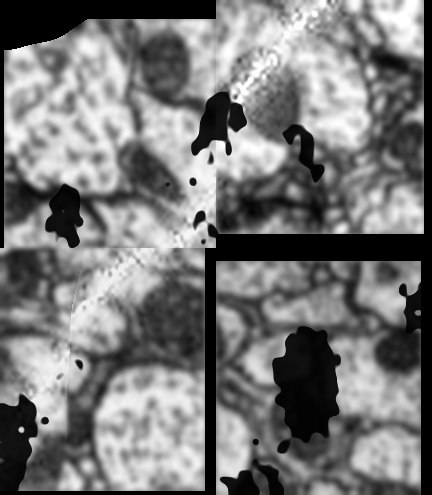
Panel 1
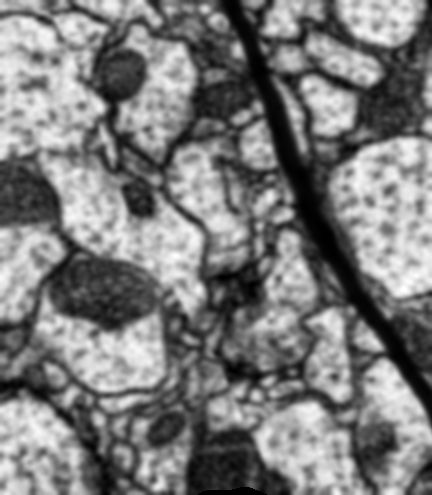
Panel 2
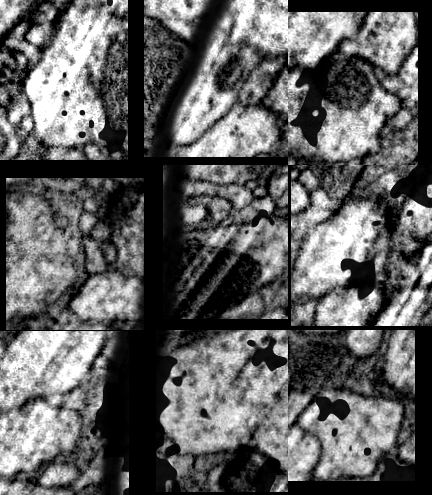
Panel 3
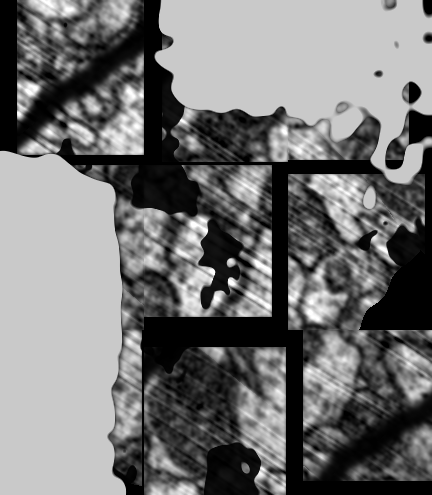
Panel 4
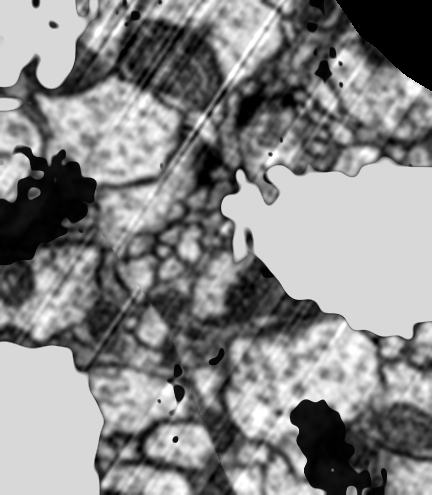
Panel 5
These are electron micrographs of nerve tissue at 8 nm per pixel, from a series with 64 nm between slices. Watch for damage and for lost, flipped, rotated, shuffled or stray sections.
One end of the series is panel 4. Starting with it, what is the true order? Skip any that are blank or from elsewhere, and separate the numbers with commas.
4, 5, 3, 2, 1

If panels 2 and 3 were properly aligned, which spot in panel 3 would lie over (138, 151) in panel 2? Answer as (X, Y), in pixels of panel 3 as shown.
(272, 81)

